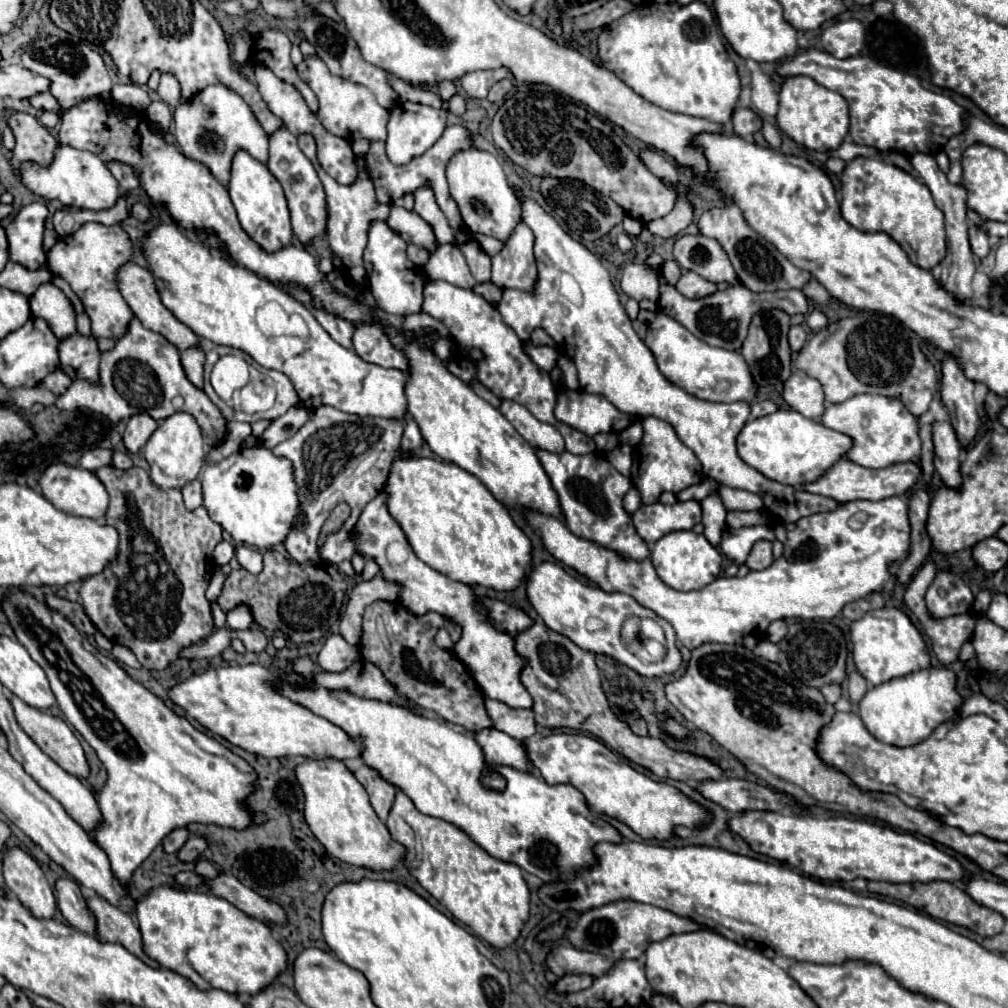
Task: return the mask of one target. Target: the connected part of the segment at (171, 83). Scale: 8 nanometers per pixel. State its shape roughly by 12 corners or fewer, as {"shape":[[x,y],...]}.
{"shape":[[161,74],[157,94],[163,102],[179,104],[179,84]]}

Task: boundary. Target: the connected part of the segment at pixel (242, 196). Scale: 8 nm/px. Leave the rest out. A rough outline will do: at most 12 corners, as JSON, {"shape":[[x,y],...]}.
{"shape":[[239,150],[229,196],[265,252],[291,244],[289,208],[265,164]]}

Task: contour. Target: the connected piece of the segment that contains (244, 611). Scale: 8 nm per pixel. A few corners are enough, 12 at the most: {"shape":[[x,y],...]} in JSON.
{"shape":[[237,606],[227,614],[231,630],[247,630],[253,622],[249,608]]}

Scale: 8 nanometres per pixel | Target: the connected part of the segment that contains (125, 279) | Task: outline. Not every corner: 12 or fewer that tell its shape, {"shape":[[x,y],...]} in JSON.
{"shape":[[127,262],[119,290],[145,328],[177,350],[199,336],[169,312],[149,270]]}

